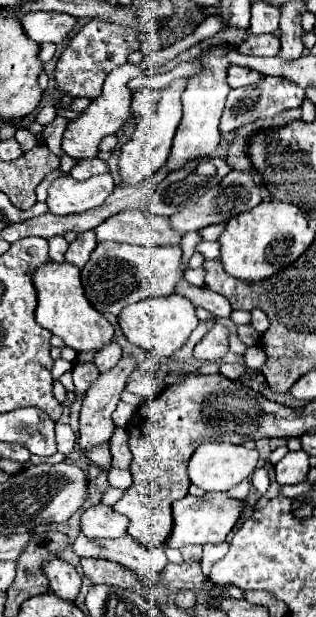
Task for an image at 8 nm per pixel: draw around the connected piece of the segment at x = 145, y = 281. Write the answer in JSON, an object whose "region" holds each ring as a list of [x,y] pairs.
{"region":[[[105,241],[93,249],[89,263],[81,269],[81,281],[89,303],[97,311],[111,315],[119,315],[125,305],[137,303],[139,299],[175,293],[175,285],[181,279],[181,247],[143,247]]]}

